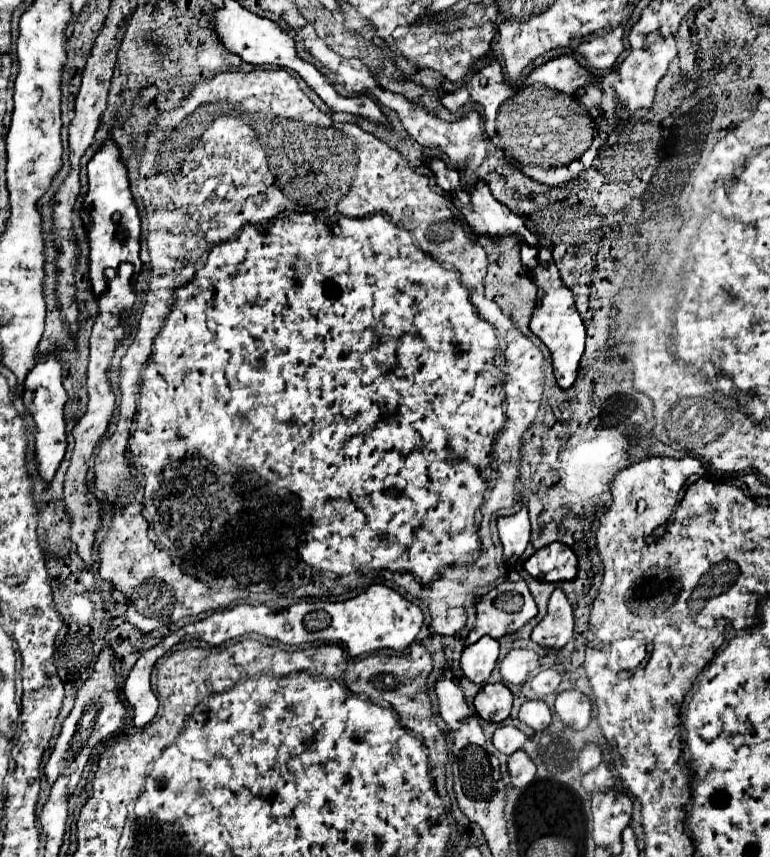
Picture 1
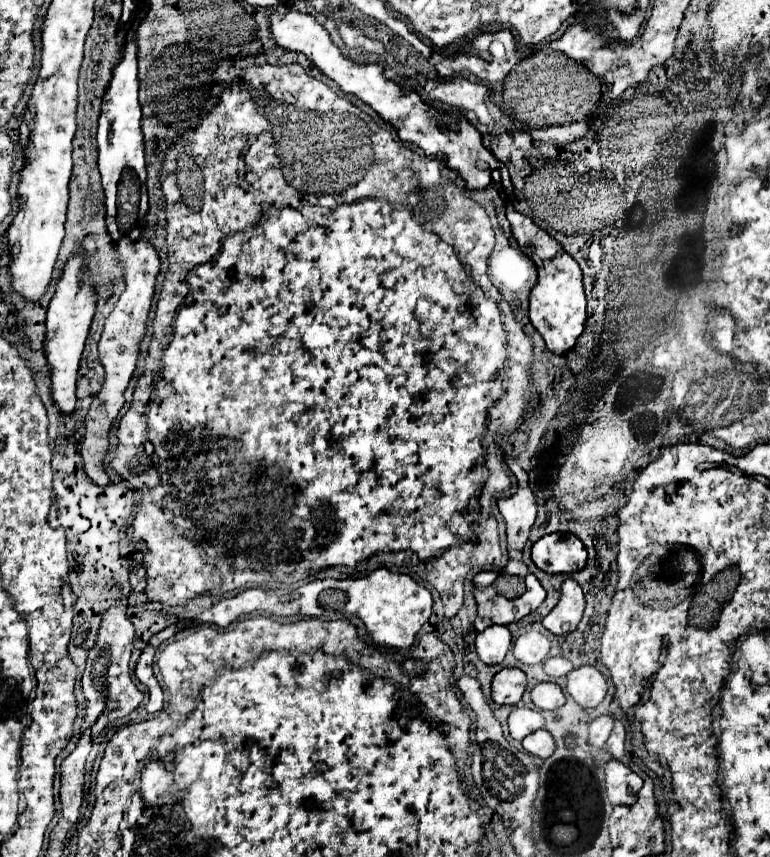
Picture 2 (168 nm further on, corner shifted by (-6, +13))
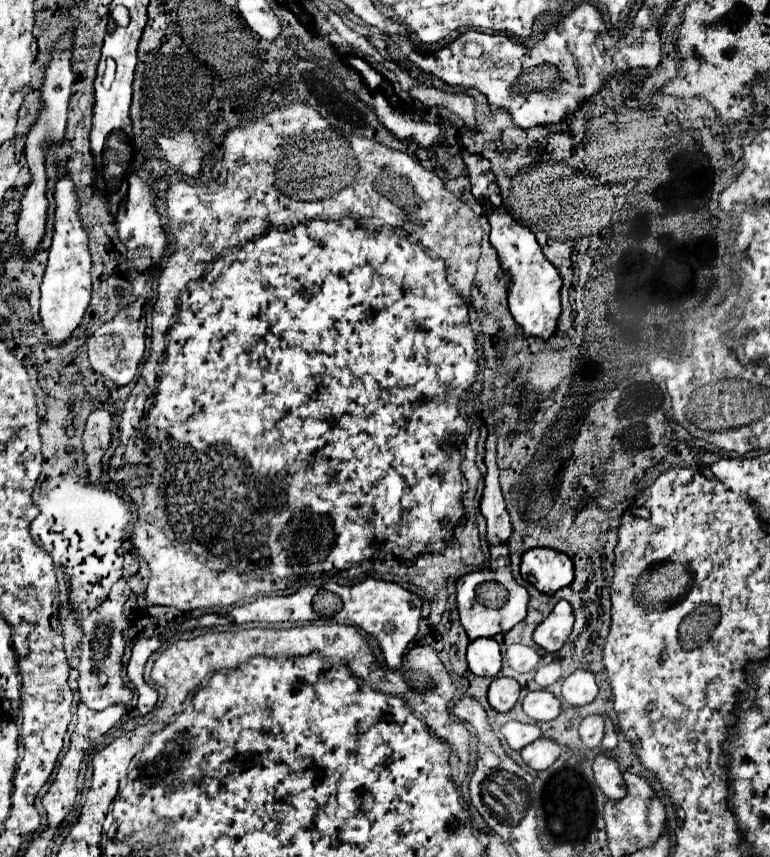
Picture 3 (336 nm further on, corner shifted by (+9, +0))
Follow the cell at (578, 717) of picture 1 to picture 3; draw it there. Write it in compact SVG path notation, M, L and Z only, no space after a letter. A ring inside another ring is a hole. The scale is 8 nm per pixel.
M574 671L564 679L562 697L572 707L584 707L592 703L598 695L598 685L592 671Z

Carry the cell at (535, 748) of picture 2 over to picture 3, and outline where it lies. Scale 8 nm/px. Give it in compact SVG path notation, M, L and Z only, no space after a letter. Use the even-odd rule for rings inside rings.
M540 737L534 743L526 745L520 753L528 767L532 767L534 771L542 771L542 769L548 769L558 759L560 747L554 741Z

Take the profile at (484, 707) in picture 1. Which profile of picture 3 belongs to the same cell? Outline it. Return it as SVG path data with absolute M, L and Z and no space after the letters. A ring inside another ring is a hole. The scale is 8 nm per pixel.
M496 677L488 687L488 703L498 713L510 711L518 701L518 695L520 695L520 685L508 677Z

